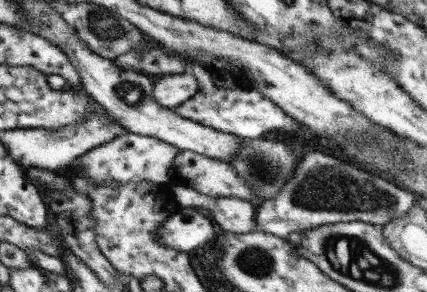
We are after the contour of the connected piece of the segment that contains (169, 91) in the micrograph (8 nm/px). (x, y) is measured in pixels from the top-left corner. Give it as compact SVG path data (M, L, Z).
M189 71L164 75L153 84L152 98L168 109L177 107L197 91L196 76Z

